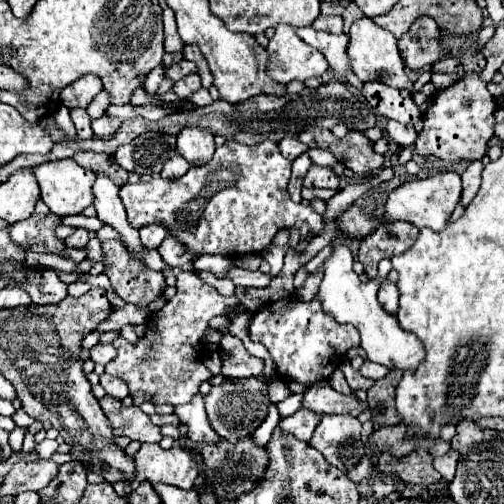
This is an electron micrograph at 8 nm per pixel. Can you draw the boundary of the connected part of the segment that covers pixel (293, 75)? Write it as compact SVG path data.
M279 25L275 35L267 45L269 53L269 77L279 83L307 81L309 77L319 77L327 71L327 59L323 53L307 45L297 37L291 25Z

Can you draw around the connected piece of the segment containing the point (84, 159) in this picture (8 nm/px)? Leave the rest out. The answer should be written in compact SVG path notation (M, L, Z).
M81 151L81 153L77 153L73 159L75 159L81 167L91 169L93 173L105 173L111 181L119 183L119 187L123 187L123 185L127 183L129 173L127 173L123 167L119 167L119 165L115 163L115 159L113 159L113 157L109 157L109 155Z

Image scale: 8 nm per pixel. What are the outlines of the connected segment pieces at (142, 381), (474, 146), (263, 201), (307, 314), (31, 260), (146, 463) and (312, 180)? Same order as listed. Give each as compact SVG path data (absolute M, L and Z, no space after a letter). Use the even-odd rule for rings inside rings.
M193 271L179 273L175 289L177 293L167 301L167 305L149 317L147 331L137 345L131 345L123 337L113 341L119 355L105 365L105 371L123 379L131 393L145 391L155 397L155 405L187 403L199 391L199 385L211 379L211 373L205 369L205 365L201 365L205 357L201 343L203 333L209 327L211 317L223 315L227 307L239 303L235 297L221 297L215 287L203 283Z
M465 75L461 81L453 83L447 89L441 89L433 97L431 109L423 115L423 131L419 133L415 151L421 157L437 157L451 163L483 159L487 153L487 143L495 137L495 107L497 103L479 75ZM465 99L469 99L471 105L465 105Z
M227 141L217 147L207 165L191 167L179 179L151 179L135 185L127 183L119 197L127 209L127 221L139 229L143 225L163 225L173 237L187 243L199 255L221 253L241 257L245 253L263 253L279 229L289 229L295 223L321 233L323 219L307 205L297 205L287 193L291 177L291 161L271 141L259 145L243 145Z
M285 297L285 299L279 299L279 301L267 303L263 309L259 309L251 317L247 331L249 331L251 341L263 343L267 347L267 351L271 353L271 357L273 357L273 361L277 365L277 371L281 375L285 375L285 377L289 375L291 381L299 381L299 383L305 383L305 385L329 379L329 375L343 363L347 351L351 347L359 347L359 331L353 325L335 323L335 319L331 319L331 315L327 315L319 307L317 299L307 303L307 301L301 301L297 297Z
M26 251L25 261L30 267L54 268L67 273L73 272L78 265L72 259L65 259L57 255L37 253L33 251Z
M143 443L135 455L135 483L131 487L139 487L141 481L149 483L167 483L189 491L197 477L197 465L189 451L183 451L179 443L165 451L155 443Z
M311 165L311 169L305 175L303 187L311 187L311 189L337 189L339 187L339 177L329 169L329 167L317 167Z

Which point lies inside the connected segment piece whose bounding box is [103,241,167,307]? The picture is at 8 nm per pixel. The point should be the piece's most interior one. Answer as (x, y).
(135, 283)

